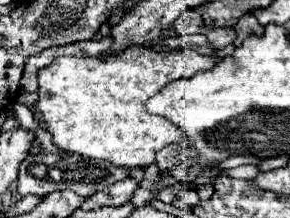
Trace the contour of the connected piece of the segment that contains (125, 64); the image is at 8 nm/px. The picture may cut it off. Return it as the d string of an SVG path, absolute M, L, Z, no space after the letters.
M137 45L121 53L121 57L109 57L105 61L99 57L61 57L49 69L41 71L37 113L43 115L47 131L53 135L53 143L59 149L79 153L89 159L105 159L117 167L129 167L129 169L145 167L153 163L155 153L159 149L171 143L185 145L187 139L181 127L171 125L171 121L167 121L165 117L147 113L145 101L155 93L159 93L169 81L193 77L193 73L197 71L211 69L211 65L215 65L211 57L201 57L191 49L175 49L169 53L161 53Z

